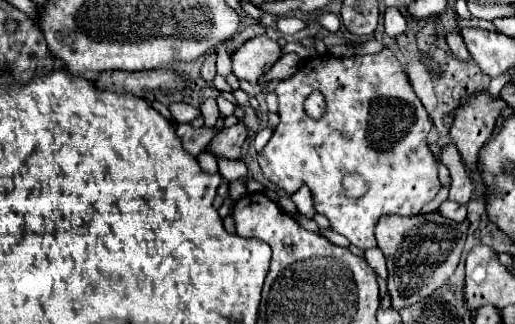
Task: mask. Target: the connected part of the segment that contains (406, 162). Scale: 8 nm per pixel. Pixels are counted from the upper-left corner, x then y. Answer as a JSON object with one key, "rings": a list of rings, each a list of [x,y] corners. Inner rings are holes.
{"rings":[[[383,48],[383,50],[377,52],[377,54],[351,56],[351,58],[335,58],[335,56],[331,56],[331,54],[307,58],[307,60],[301,62],[299,70],[297,70],[291,78],[285,78],[285,80],[277,82],[275,94],[277,94],[277,98],[279,98],[279,126],[273,130],[271,140],[269,140],[269,142],[265,144],[265,148],[259,152],[259,166],[261,166],[263,176],[265,176],[269,182],[277,184],[281,190],[289,192],[289,194],[295,194],[295,192],[305,184],[305,186],[311,190],[313,208],[315,208],[319,214],[327,216],[327,218],[331,220],[331,228],[333,228],[335,232],[343,234],[353,246],[357,246],[357,248],[361,248],[361,250],[373,248],[373,246],[375,246],[375,234],[373,234],[373,230],[375,230],[375,226],[377,226],[377,222],[379,222],[381,216],[385,216],[385,214],[417,216],[419,210],[421,210],[427,202],[431,202],[431,200],[435,198],[435,194],[439,192],[441,184],[439,184],[439,178],[437,178],[437,160],[435,160],[433,152],[431,152],[429,146],[427,146],[427,134],[429,134],[429,130],[431,130],[431,126],[433,126],[433,124],[431,124],[431,118],[429,118],[429,114],[427,114],[423,102],[421,102],[421,100],[417,98],[417,94],[413,92],[413,88],[411,88],[411,84],[409,84],[409,78],[407,78],[407,74],[405,74],[405,70],[403,70],[403,66],[399,64],[399,60],[395,58],[395,54],[393,54],[389,48]],[[313,90],[321,90],[321,94],[325,96],[325,114],[323,114],[319,120],[309,118],[309,116],[305,114],[305,108],[303,108],[307,96],[309,96]],[[347,174],[359,174],[359,176],[367,182],[367,192],[365,192],[359,200],[341,196],[341,188],[343,188],[343,186],[341,186],[341,180],[343,180],[343,176],[347,176]]]}

